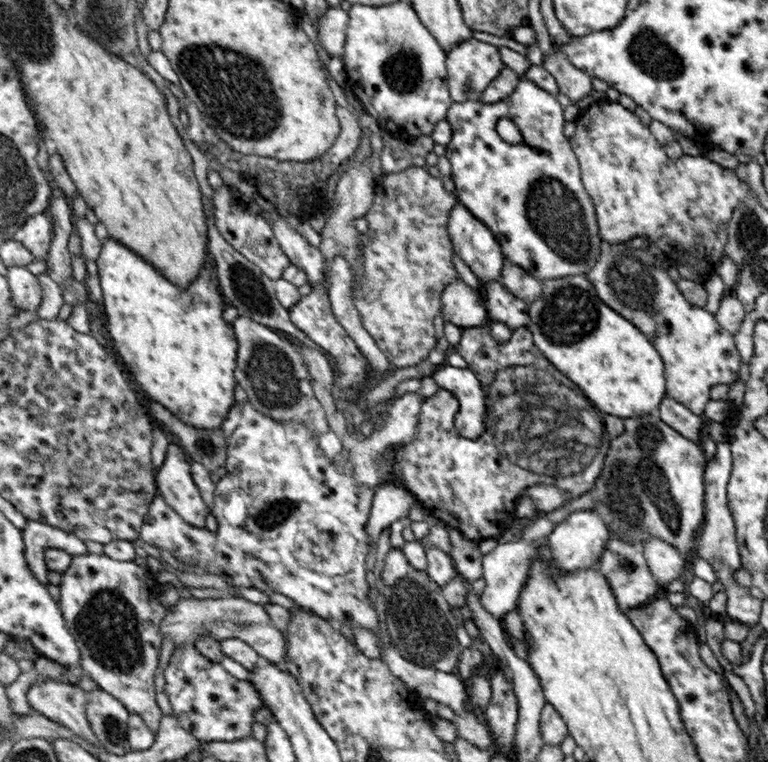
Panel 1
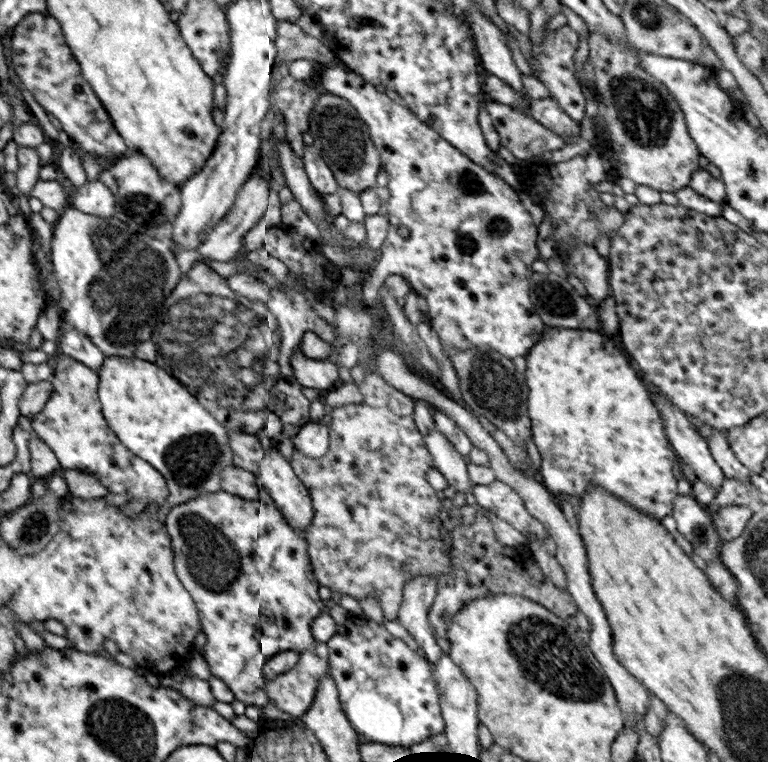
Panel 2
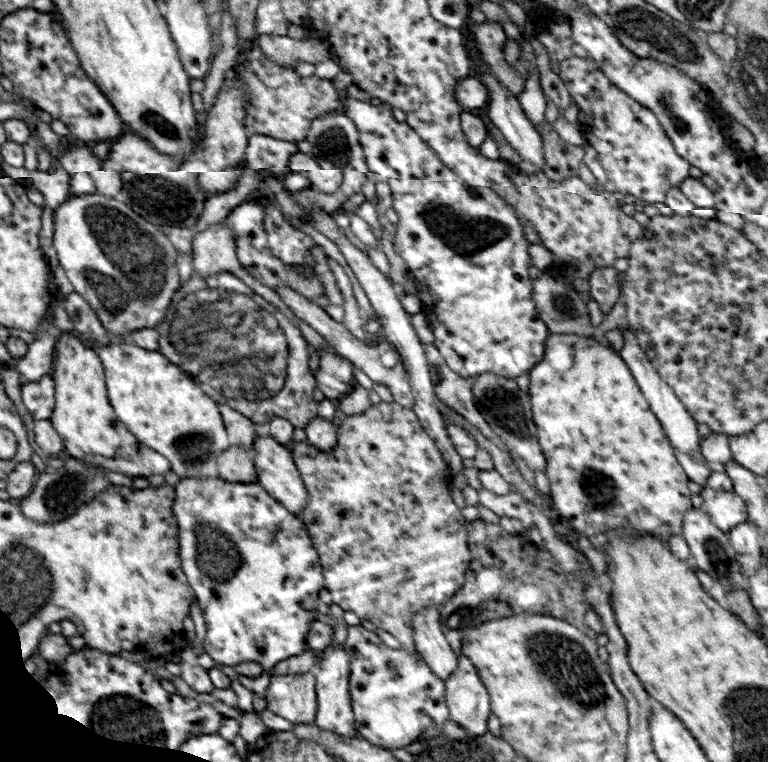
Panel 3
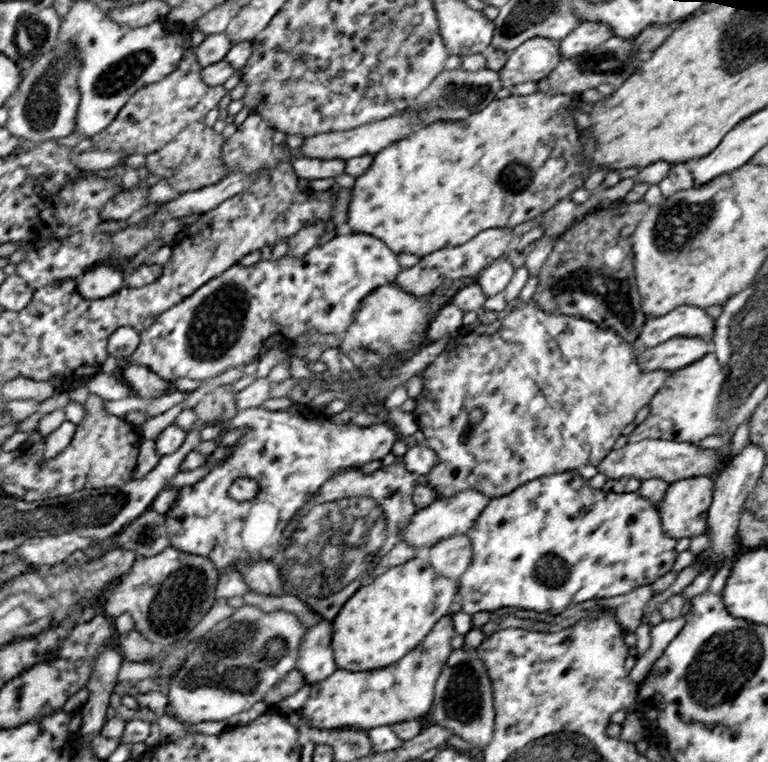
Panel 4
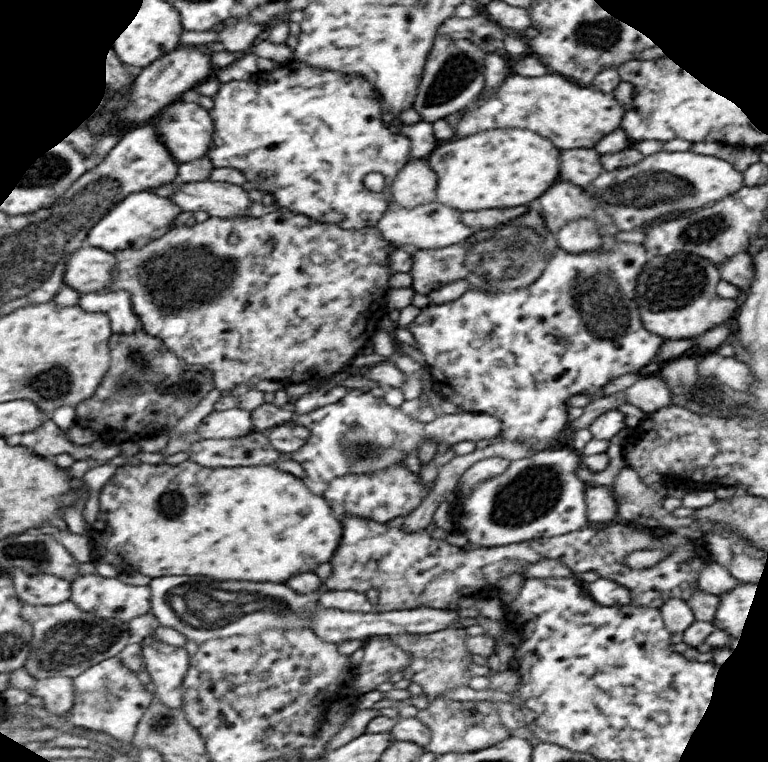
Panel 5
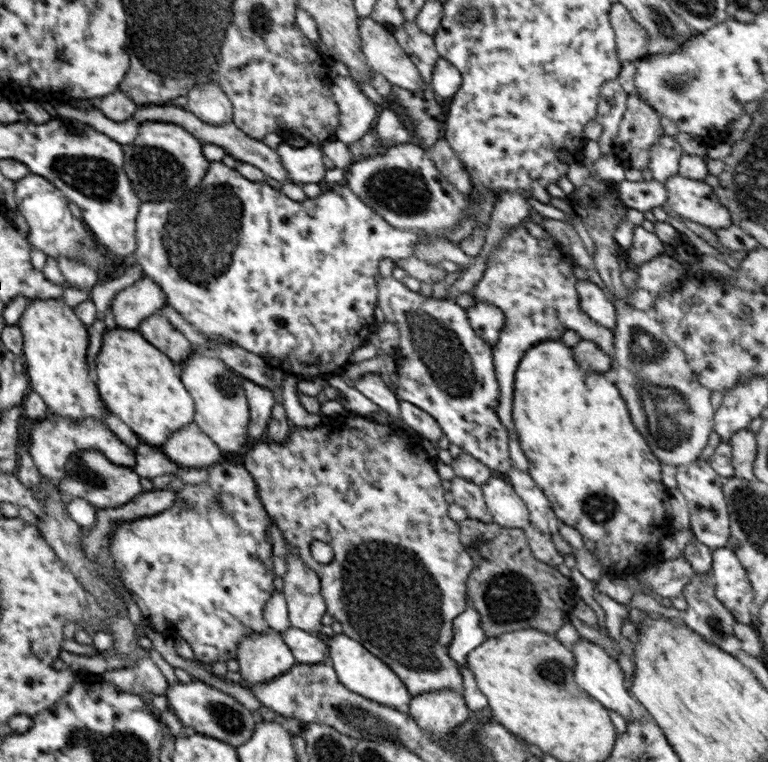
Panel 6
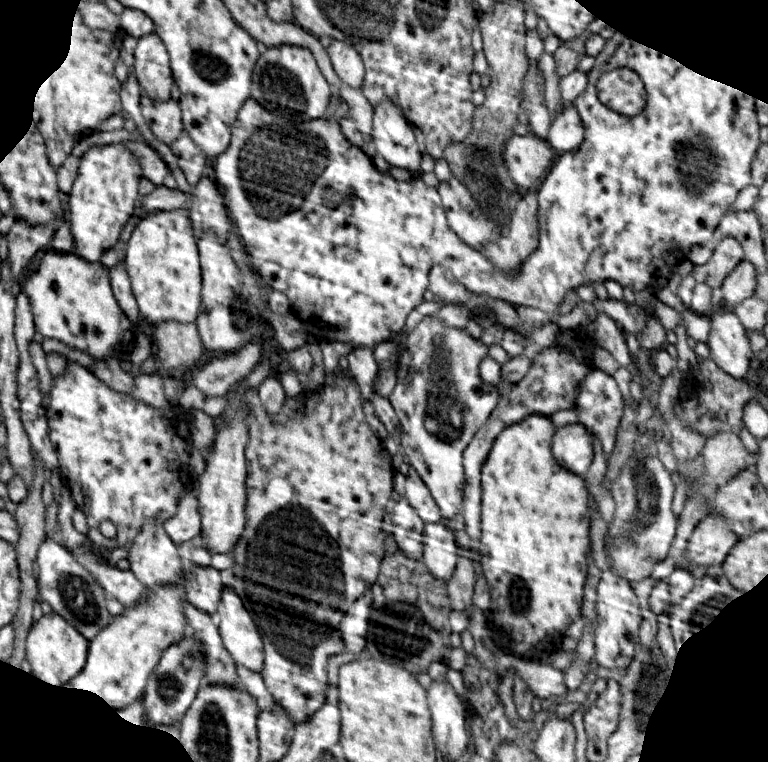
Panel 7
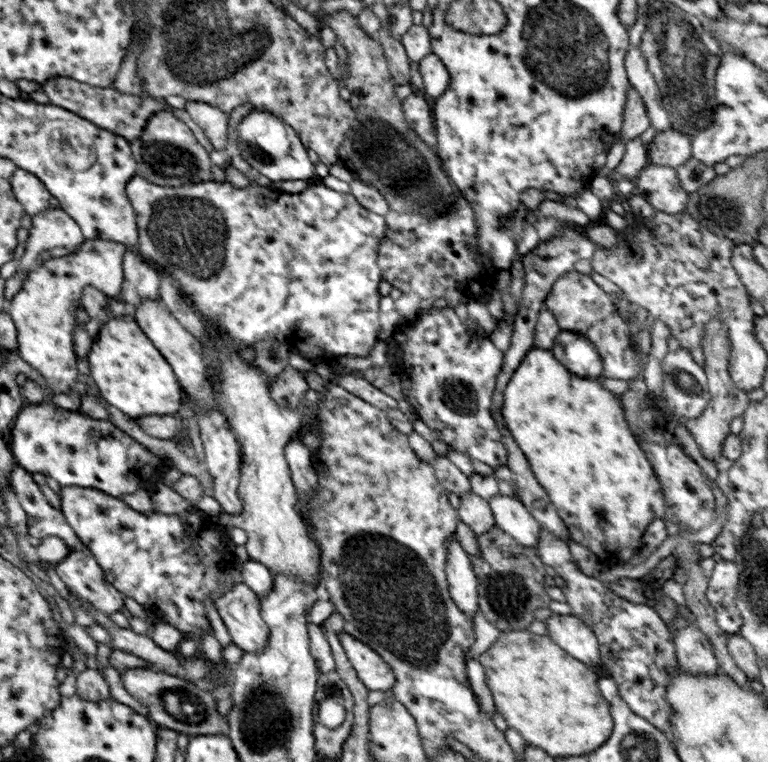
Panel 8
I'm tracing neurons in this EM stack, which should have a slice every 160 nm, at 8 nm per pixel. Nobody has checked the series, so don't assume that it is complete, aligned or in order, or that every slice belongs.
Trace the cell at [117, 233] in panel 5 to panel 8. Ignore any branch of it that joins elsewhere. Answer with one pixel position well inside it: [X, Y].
[375, 674]

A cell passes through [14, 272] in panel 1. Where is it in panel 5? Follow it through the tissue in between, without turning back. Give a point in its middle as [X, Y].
[167, 666]

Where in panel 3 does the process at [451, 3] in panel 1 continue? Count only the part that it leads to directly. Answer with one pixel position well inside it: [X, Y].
[335, 714]

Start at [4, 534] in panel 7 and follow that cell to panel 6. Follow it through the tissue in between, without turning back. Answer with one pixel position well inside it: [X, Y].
[145, 677]

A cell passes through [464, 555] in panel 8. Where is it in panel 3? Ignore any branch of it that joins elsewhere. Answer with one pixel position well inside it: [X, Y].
[468, 702]

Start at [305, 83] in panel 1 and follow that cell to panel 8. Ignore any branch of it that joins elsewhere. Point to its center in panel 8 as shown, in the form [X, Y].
[553, 702]

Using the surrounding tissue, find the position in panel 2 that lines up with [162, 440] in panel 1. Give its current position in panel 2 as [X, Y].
[604, 307]

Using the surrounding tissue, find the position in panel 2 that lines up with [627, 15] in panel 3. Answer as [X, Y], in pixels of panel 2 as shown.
[637, 7]

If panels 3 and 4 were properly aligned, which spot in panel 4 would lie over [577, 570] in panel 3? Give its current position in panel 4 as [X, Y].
[584, 210]

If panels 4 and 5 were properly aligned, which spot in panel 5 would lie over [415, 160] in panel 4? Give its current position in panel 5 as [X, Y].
[257, 564]

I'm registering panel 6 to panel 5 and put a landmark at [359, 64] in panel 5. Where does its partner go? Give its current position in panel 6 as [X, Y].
[123, 563]

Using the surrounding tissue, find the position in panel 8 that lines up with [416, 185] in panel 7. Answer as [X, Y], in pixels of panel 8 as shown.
[326, 191]

